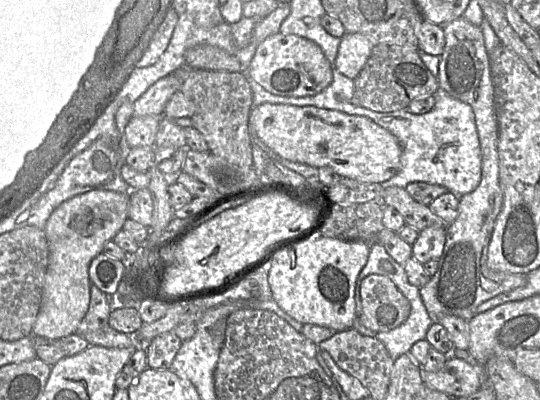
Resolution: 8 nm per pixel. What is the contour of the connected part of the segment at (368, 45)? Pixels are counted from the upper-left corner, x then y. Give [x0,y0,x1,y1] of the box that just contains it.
[335,33,374,80]

